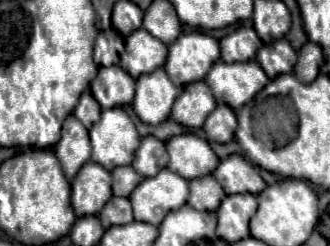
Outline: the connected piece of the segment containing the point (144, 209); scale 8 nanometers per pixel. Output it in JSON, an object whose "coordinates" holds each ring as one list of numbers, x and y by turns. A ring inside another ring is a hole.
{"coordinates":[[160,171,154,177,142,179,132,191,130,203,134,219,160,225,170,211,180,209,188,199,188,181,174,171]]}

